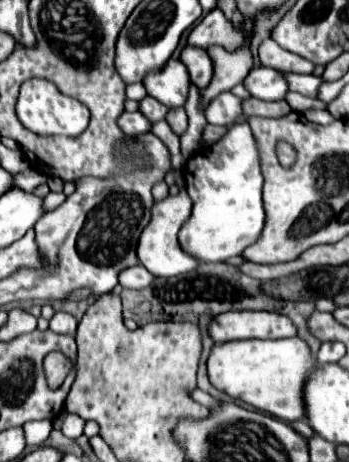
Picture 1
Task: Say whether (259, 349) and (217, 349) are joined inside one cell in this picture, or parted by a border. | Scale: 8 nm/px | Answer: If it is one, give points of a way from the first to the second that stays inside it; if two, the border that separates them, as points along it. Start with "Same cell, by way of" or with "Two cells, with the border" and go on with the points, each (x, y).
Same cell, by way of (244, 359)

